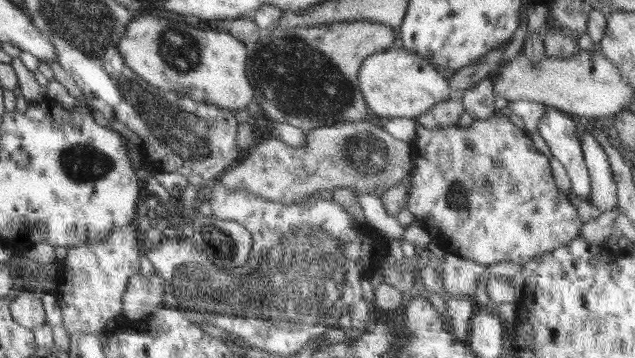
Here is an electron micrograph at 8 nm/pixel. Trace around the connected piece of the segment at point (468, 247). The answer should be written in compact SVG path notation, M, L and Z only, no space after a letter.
M493 114L485 120L473 121L469 127L460 127L455 124L448 127L428 129L417 122L416 127L416 137L411 142L413 166L410 170L410 175L412 176L412 183L409 187L406 207L413 213L414 221L418 222L422 228L427 229L432 240L441 246L446 253L454 254L461 258L468 258L469 260L474 260L477 264L486 266L503 260L523 265L545 252L569 244L580 234L584 223L577 215L577 209L569 201L567 195L557 188L550 159L535 147L531 137L528 135L529 132L519 129L515 124L511 123L507 115Z

